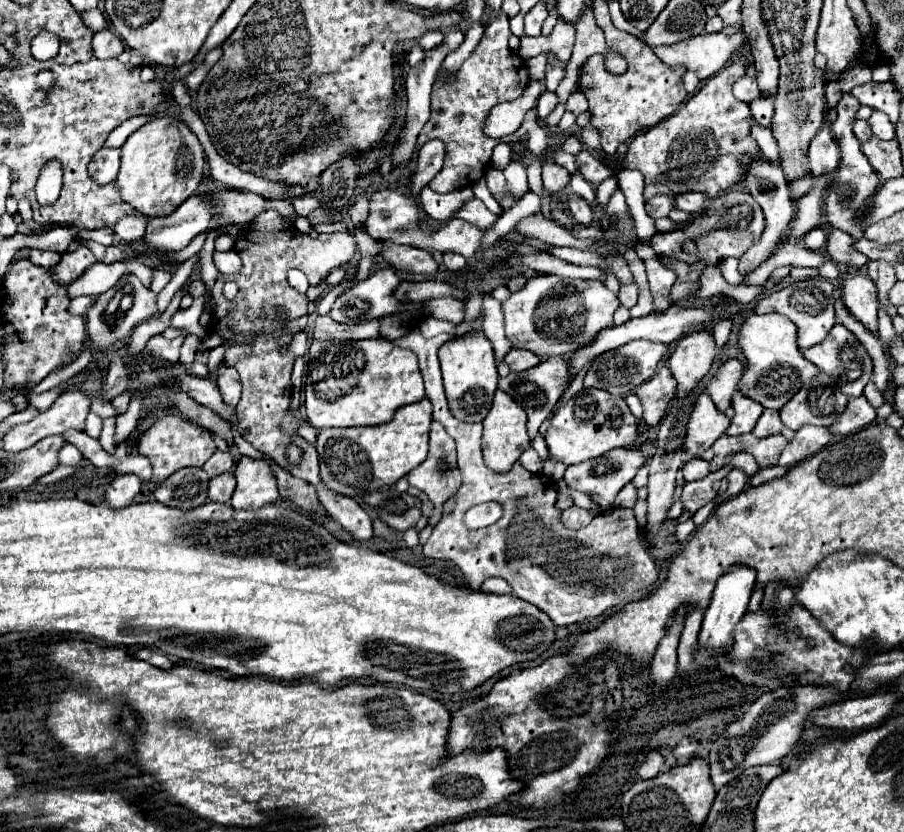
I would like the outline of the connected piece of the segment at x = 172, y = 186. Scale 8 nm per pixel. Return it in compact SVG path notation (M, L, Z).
M157 116L135 130L121 146L117 186L121 190L121 198L135 206L135 210L143 216L167 216L183 200L195 194L203 178L203 166L205 154L189 126L173 116Z

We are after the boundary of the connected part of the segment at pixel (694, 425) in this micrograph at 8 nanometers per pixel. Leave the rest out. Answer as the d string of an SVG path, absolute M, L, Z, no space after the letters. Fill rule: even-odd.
M701 392L687 424L685 450L693 456L703 454L721 434L725 434L729 424L731 420L713 406L713 400L705 392Z

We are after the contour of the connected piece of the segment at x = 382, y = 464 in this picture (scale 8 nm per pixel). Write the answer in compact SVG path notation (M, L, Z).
M427 398L401 406L391 422L371 426L371 428L325 428L317 436L317 452L321 462L321 482L339 494L345 494L353 500L363 498L365 494L381 488L391 486L405 474L409 474L421 460L427 456L427 438L429 438L429 424L431 424L431 402Z

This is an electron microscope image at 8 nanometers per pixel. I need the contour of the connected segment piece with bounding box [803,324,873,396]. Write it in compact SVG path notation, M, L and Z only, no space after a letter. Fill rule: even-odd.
M835 324L833 330L827 334L827 338L823 342L815 344L813 348L803 350L803 356L807 360L811 360L815 366L819 366L821 372L829 374L831 378L837 378L837 384L839 384L839 388L841 388L841 392L845 396L861 396L863 388L871 380L873 364L871 364L869 354L861 346L861 342L845 326L841 326L841 324Z

